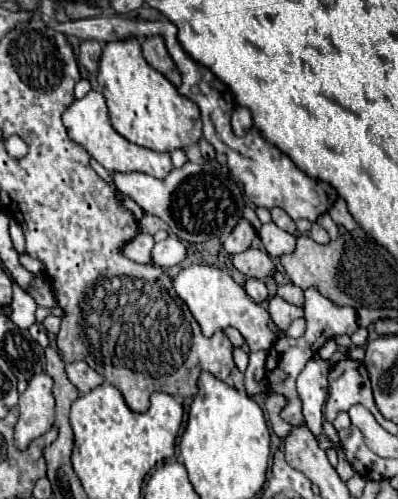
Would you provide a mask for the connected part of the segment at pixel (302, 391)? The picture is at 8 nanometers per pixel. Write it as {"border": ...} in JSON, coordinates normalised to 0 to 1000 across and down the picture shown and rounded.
{"border":[[[781,719],[766,739],[746,756],[746,788],[761,804],[761,832],[766,832],[766,852],[781,860],[791,880],[802,884],[802,894],[822,902],[834,898],[852,904],[847,890],[834,886],[812,864],[812,812],[822,800],[822,752],[832,743],[827,723],[817,719]]]}

